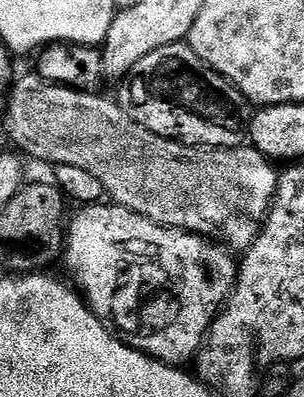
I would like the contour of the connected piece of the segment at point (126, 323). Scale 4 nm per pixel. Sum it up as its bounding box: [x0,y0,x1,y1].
[64,202,239,366]

